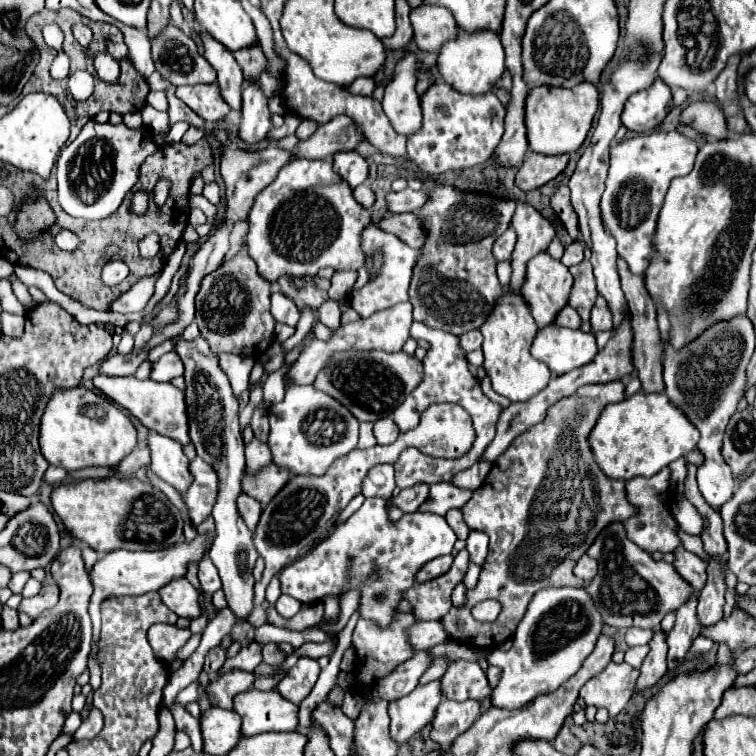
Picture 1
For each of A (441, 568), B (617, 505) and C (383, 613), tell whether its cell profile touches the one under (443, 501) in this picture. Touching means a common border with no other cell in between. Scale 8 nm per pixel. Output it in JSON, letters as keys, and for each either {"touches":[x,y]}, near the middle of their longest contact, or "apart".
{"A":"apart","B":{"touches":[468,499]},"C":{"touches":[432,512]}}

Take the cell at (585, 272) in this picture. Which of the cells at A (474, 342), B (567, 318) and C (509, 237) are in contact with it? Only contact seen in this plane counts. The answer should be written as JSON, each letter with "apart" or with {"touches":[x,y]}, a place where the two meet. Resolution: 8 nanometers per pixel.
{"A":"apart","B":{"touches":[576,311]},"C":"apart"}

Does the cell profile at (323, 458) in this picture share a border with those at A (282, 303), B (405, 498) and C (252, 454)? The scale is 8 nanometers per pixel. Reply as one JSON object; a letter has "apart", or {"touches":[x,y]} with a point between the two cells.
{"A":"apart","B":"apart","C":{"touches":[269,451]}}

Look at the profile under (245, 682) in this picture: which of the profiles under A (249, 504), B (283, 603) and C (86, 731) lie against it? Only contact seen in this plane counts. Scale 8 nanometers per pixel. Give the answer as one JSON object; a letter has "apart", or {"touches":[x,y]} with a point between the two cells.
{"A":"apart","B":"apart","C":"apart"}

